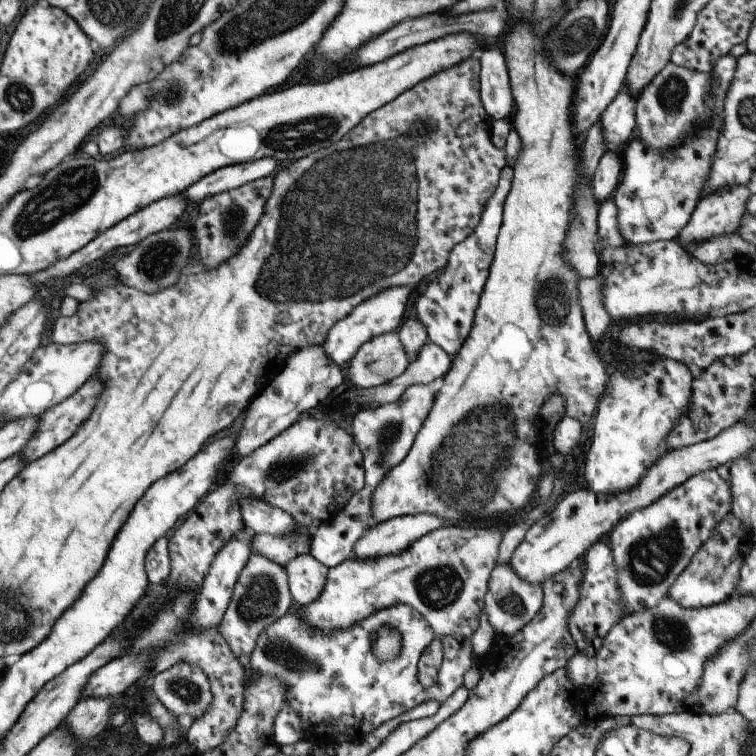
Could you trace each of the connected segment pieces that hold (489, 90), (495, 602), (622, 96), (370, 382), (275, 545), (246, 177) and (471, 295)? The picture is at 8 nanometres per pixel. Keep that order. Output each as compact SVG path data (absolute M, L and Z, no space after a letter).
M487 45L481 50L479 92L484 111L491 120L507 119L513 102L504 54L495 46Z
M507 563L496 564L490 572L483 604L488 623L495 633L511 636L530 621L542 603L542 588L519 578Z
M624 82L599 118L606 151L620 152L635 134L634 104L634 98Z
M395 330L361 344L345 364L346 377L355 387L366 389L397 378L408 364Z
M297 526L296 531L290 535L270 535L267 533L255 533L250 542L251 553L261 553L269 560L284 567L290 560L296 556L309 554L309 545L313 533L306 526Z
M260 158L254 161L221 167L188 186L183 194L188 202L199 203L205 197L213 196L229 189L236 189L242 184L267 177L269 174L273 174L275 166L277 166L277 162L273 158Z
M512 168L501 169L494 193L483 207L481 218L473 232L457 243L448 254L445 268L425 288L415 302L415 316L425 329L428 342L436 344L450 358L459 350L471 329L474 310L478 305L480 292L488 275L488 268L494 258L495 246L499 239L499 228L506 196L512 182Z

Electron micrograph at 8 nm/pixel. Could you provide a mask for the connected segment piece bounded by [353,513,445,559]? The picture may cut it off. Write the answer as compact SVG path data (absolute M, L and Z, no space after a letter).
M431 513L403 515L377 523L367 529L353 547L357 559L375 559L389 552L404 551L424 534L445 526L443 519Z

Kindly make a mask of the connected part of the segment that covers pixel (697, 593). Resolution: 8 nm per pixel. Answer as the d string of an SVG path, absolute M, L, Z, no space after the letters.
M731 510L725 513L712 532L700 548L693 553L687 566L668 588L667 595L683 608L714 605L723 602L736 592L745 554L752 549L753 534L751 530L740 524Z

